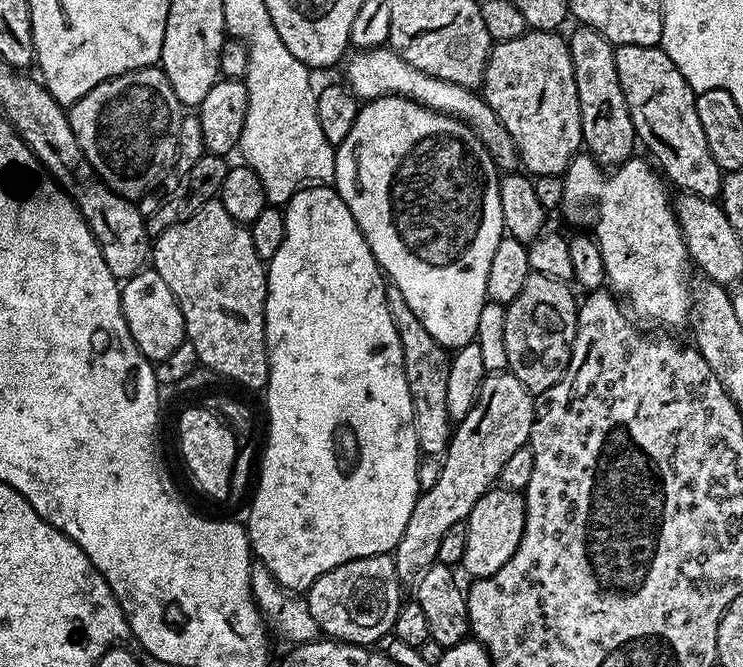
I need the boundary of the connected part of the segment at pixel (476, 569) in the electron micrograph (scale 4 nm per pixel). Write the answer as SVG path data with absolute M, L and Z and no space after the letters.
M502 486L489 488L482 498L478 498L478 502L474 502L474 510L470 510L466 521L466 554L462 561L462 568L469 572L469 577L481 580L493 576L502 570L502 566L506 566L506 562L510 562L524 533L525 515L523 495Z

